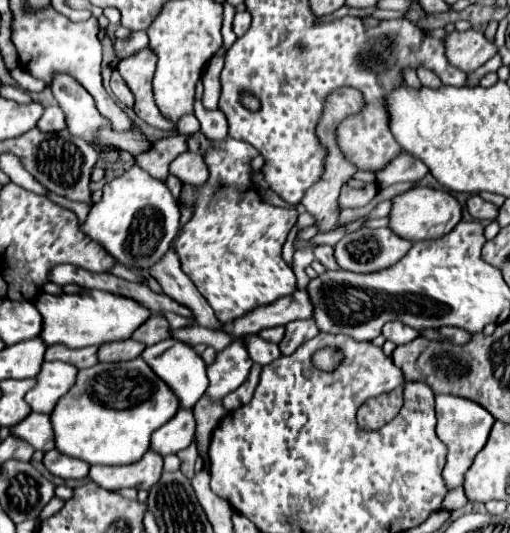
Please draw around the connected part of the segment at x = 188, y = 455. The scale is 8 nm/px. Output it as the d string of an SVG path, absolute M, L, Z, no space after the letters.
M193 443L191 447L179 451L177 457L181 459L181 471L183 471L183 475L185 475L187 479L193 479L193 477L195 477L195 469L193 469L193 465L195 465L195 461L197 461L197 457L199 457L195 443Z

